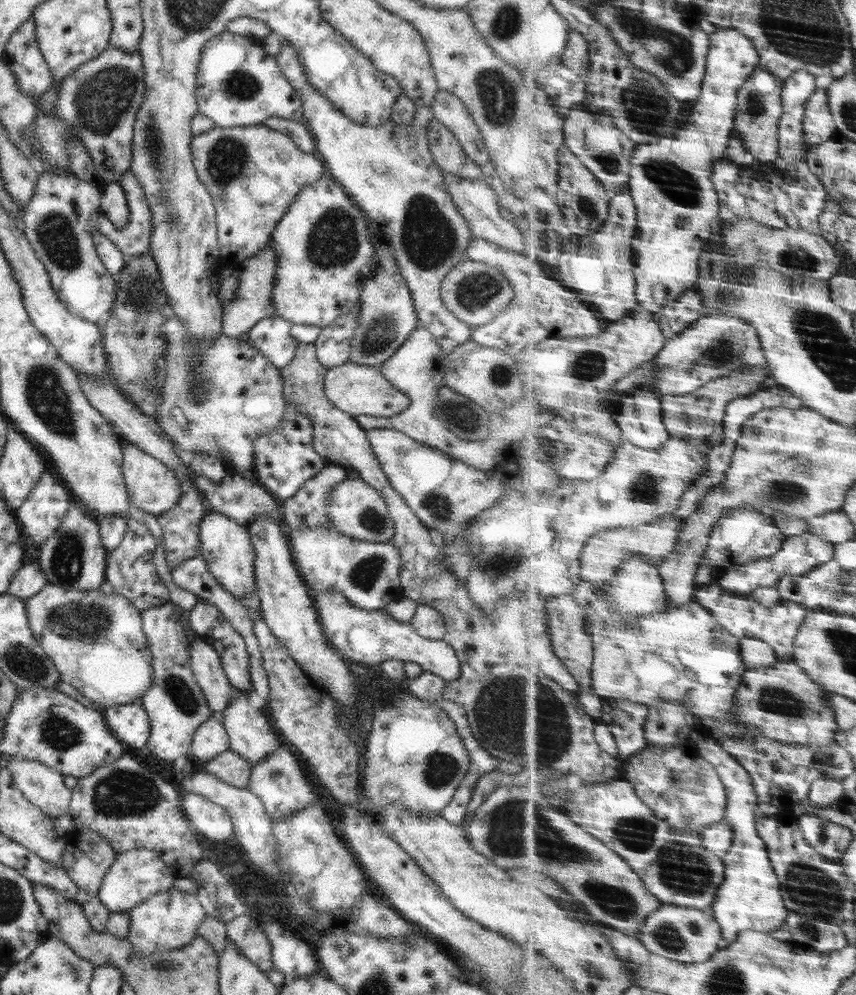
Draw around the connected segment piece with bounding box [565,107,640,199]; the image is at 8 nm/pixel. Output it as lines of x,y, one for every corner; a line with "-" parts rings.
585,107
573,108
566,113
568,116
565,123
565,145
571,148
581,158
583,164
587,165
588,169
592,169
592,172
603,181
612,199
618,193
629,190
631,172
635,167
632,157
640,144
632,140
627,132
615,123
615,118
610,113
594,114

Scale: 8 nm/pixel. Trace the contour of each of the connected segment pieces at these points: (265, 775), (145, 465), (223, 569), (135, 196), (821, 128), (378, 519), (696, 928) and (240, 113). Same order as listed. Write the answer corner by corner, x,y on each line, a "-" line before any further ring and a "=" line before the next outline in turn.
285,744
279,746
267,758
251,768
247,789
262,801
265,811
273,822
280,822
293,812
312,806
317,801
312,792
312,786
308,784
308,780
302,774
298,760
294,758
294,754
=
127,442
123,444
123,477
129,504
146,513
156,516
166,513
174,508
180,499
181,480
177,474
153,456
=
207,512
199,524
201,553
210,574
220,583
222,588
242,600
246,595
255,594
254,547
245,526
229,519
224,513
=
128,169
122,174
120,183
128,201
129,219
124,228
116,228
113,222
100,210
96,228
109,238
126,256
146,255
152,252
150,239
152,211
145,192
133,172
=
829,87
819,88
807,104
804,119
805,138
809,148
816,148
839,132
829,99
=
347,477
337,484
328,493
326,512
334,528
356,540
388,543
395,533
392,517
380,492
360,478
=
665,904
656,913
652,912
646,921
639,939
656,954
684,963
708,962
718,951
724,940
722,925
709,911
698,908
=
224,31
208,40
200,56
195,83
198,113
213,120
216,127
260,125
276,116
303,122
300,97
258,38

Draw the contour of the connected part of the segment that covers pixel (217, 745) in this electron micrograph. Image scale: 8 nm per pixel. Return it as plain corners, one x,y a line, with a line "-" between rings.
208,718
196,729
191,742
191,756
196,762
206,762
229,749
229,738
218,718

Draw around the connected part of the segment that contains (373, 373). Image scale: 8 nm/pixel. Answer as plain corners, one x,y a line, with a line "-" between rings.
351,361
330,368
324,378
324,395
328,401
349,415
366,417
392,417
409,406
409,399
397,390
381,373
378,367
355,364

